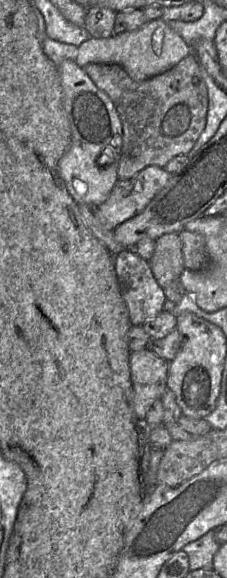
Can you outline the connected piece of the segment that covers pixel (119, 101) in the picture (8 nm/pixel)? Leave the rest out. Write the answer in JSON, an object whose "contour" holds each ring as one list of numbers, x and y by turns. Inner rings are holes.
{"contour":[[193,53,168,71,144,81,132,79,118,64,89,63,83,67,95,85,110,97,122,122,122,146,118,167,120,180,129,179,148,166,165,167,172,158,186,155,193,148,206,126,208,112,208,90,200,67]]}

